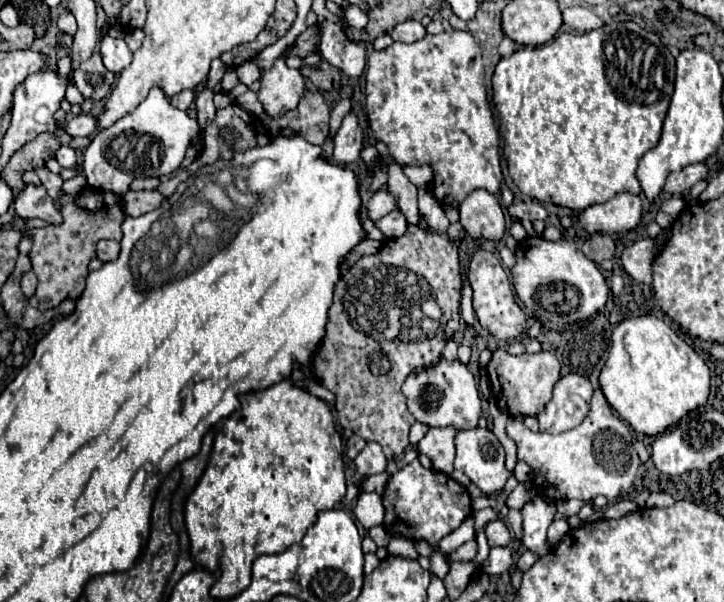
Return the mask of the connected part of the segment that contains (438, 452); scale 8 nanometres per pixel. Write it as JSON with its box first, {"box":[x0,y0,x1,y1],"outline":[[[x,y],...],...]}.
{"box":[417,428,457,476],"outline":[[[431,428],[417,444],[417,452],[425,454],[431,460],[433,470],[445,472],[447,476],[453,472],[453,456],[455,456],[453,436],[455,434],[457,434],[455,428]]]}

